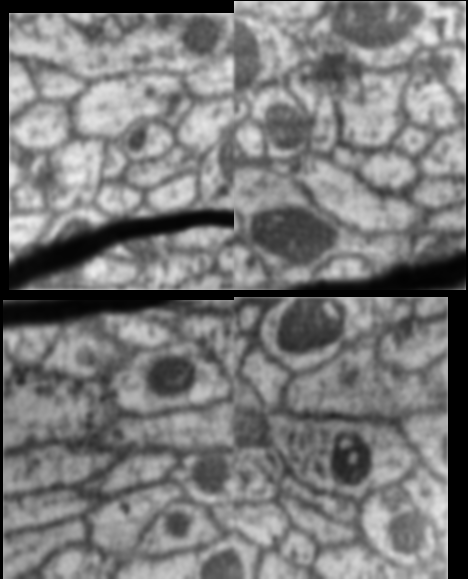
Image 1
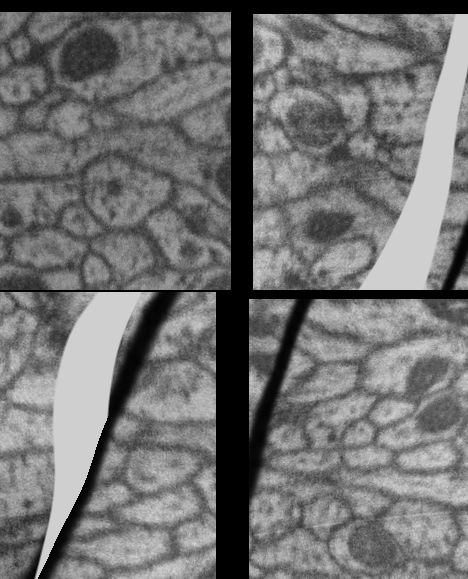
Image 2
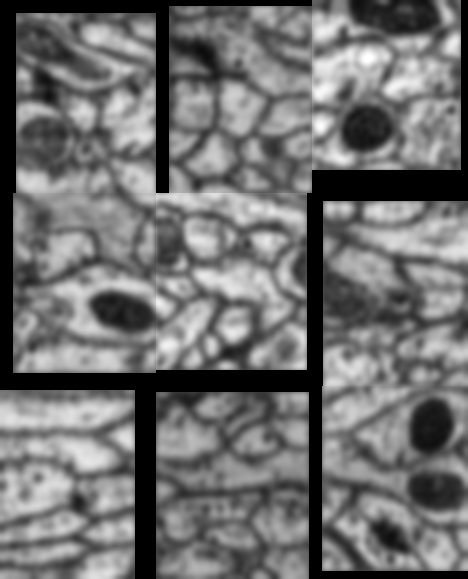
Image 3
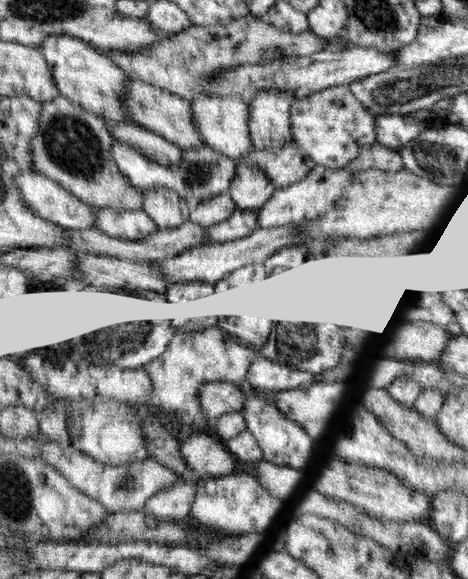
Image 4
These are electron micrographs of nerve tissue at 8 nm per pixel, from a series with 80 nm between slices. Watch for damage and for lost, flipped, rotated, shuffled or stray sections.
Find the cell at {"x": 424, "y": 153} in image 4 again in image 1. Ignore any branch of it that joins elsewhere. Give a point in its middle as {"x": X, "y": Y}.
{"x": 281, "y": 118}

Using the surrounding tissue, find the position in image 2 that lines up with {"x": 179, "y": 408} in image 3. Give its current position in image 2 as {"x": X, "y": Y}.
{"x": 206, "y": 372}

